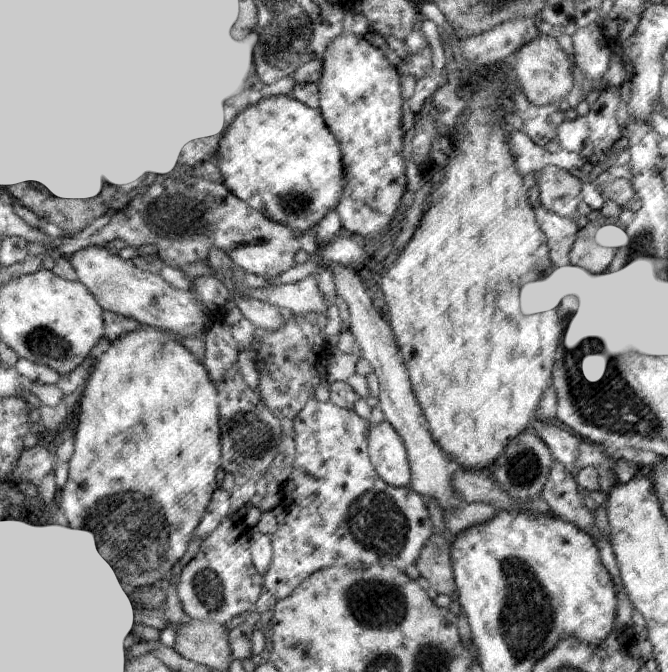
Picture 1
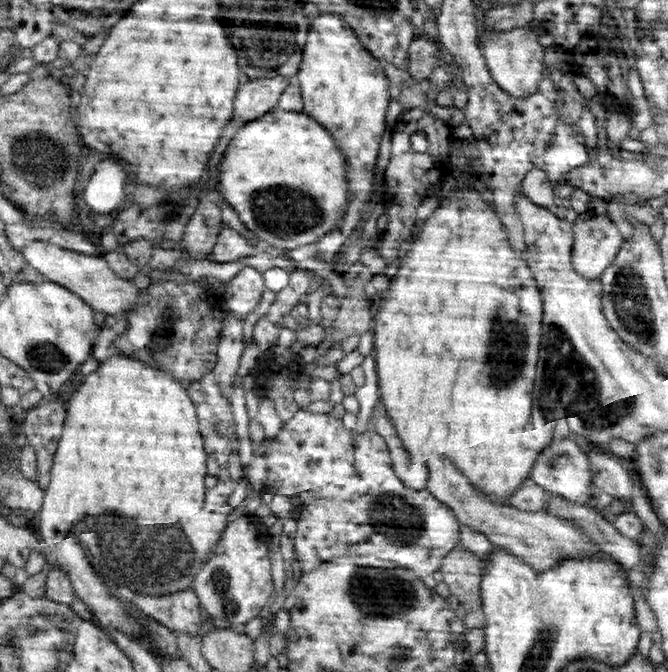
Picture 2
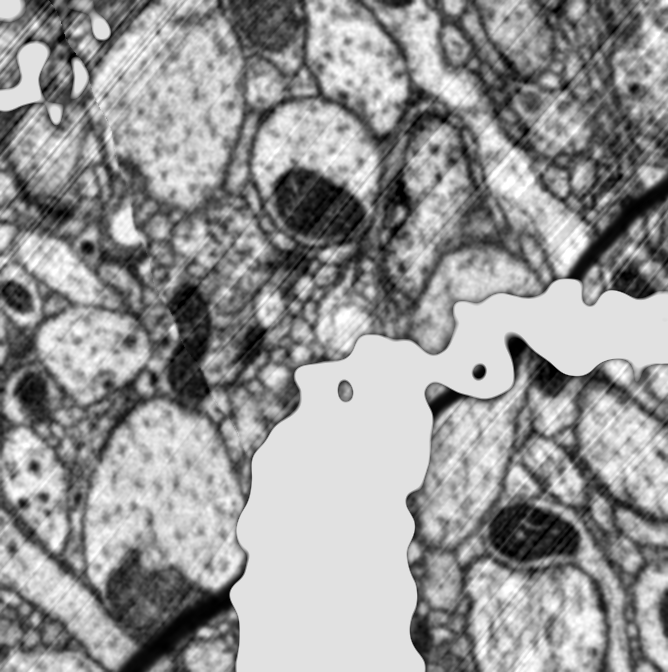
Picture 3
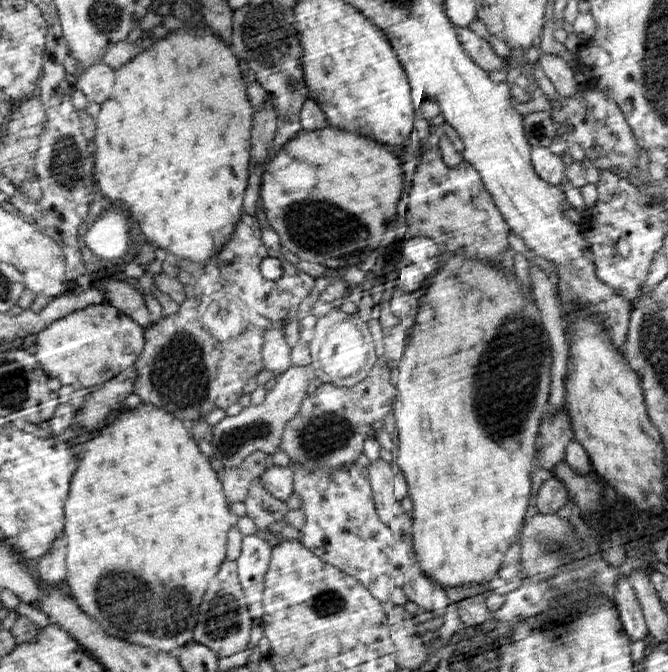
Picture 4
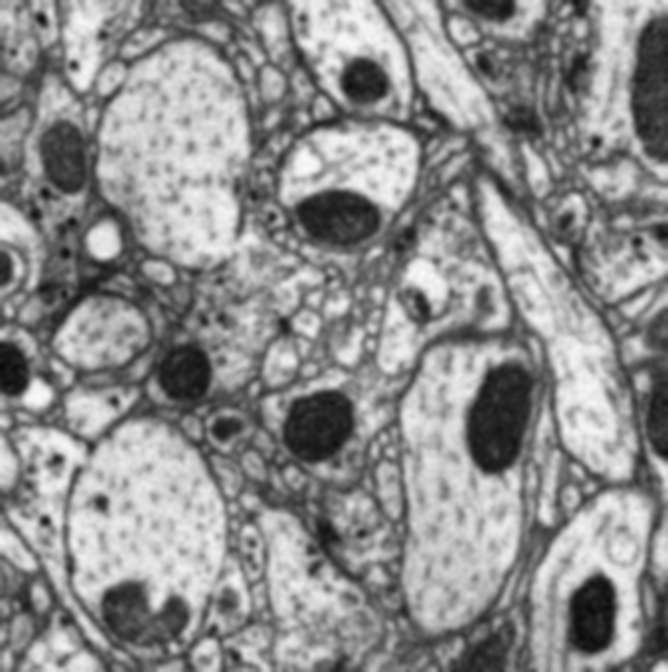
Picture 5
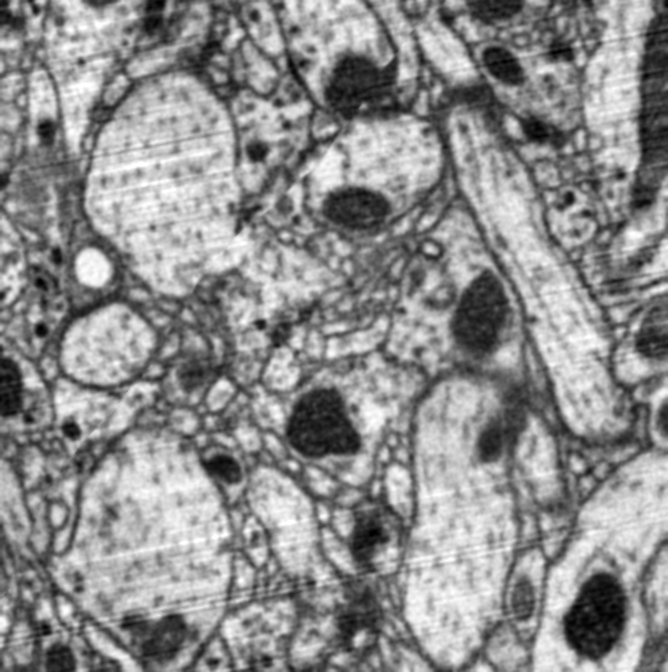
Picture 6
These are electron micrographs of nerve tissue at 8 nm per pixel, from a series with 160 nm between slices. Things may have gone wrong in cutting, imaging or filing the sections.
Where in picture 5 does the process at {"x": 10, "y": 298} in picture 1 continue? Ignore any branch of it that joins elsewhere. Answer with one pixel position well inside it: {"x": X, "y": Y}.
{"x": 103, "y": 333}

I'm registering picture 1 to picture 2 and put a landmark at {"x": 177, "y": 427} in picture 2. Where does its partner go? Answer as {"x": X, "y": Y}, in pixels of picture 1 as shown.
{"x": 193, "y": 423}

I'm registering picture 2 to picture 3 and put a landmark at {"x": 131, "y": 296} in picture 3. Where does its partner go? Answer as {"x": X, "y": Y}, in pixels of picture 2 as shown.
{"x": 100, "y": 277}

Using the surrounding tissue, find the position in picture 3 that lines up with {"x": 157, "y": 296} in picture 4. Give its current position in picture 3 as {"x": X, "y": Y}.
{"x": 159, "y": 276}

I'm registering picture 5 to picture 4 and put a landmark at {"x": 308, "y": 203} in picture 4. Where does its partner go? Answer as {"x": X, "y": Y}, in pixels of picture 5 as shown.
{"x": 309, "y": 189}

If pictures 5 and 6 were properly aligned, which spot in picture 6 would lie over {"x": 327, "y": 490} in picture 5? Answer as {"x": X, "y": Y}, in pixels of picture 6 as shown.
{"x": 334, "y": 480}

